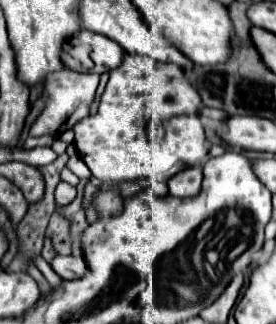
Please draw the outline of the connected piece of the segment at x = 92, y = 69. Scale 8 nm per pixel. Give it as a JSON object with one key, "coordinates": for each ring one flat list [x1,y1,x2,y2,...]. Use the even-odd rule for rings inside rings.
{"coordinates":[[77,31,67,43,65,43,65,53,63,53,63,63,67,69,77,71,77,73,107,73,115,69,121,61,123,55,129,53,115,41,109,41,107,37,101,37,93,31],[75,49,89,49,89,65,81,63,81,59,75,59,71,51]]}

